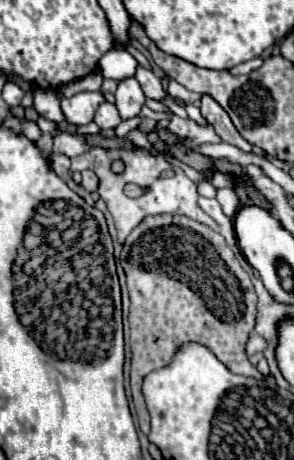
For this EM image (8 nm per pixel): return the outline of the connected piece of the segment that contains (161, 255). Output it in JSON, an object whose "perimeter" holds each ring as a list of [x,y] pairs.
{"perimeter":[[[184,215],[148,217],[128,235],[120,255],[120,263],[126,271],[126,281],[130,291],[130,347],[132,347],[130,387],[140,429],[144,435],[150,431],[150,419],[146,417],[146,405],[140,393],[142,379],[150,371],[170,365],[176,351],[188,343],[204,345],[236,375],[254,377],[254,379],[262,377],[258,369],[250,365],[244,353],[244,343],[256,319],[256,293],[248,273],[240,267],[240,263],[236,261],[232,249],[228,249],[222,235]]]}

